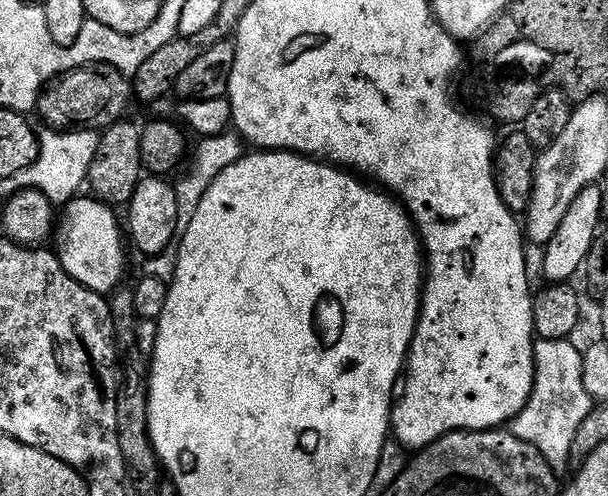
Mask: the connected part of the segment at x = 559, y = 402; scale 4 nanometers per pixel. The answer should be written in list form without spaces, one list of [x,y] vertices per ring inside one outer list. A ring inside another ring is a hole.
[[[538,339],[534,345],[534,388],[524,409],[512,421],[514,435],[537,449],[555,475],[565,476],[565,471],[572,467],[572,440],[584,417],[588,417],[591,406],[588,389],[584,389],[584,361],[580,347],[570,339]]]

